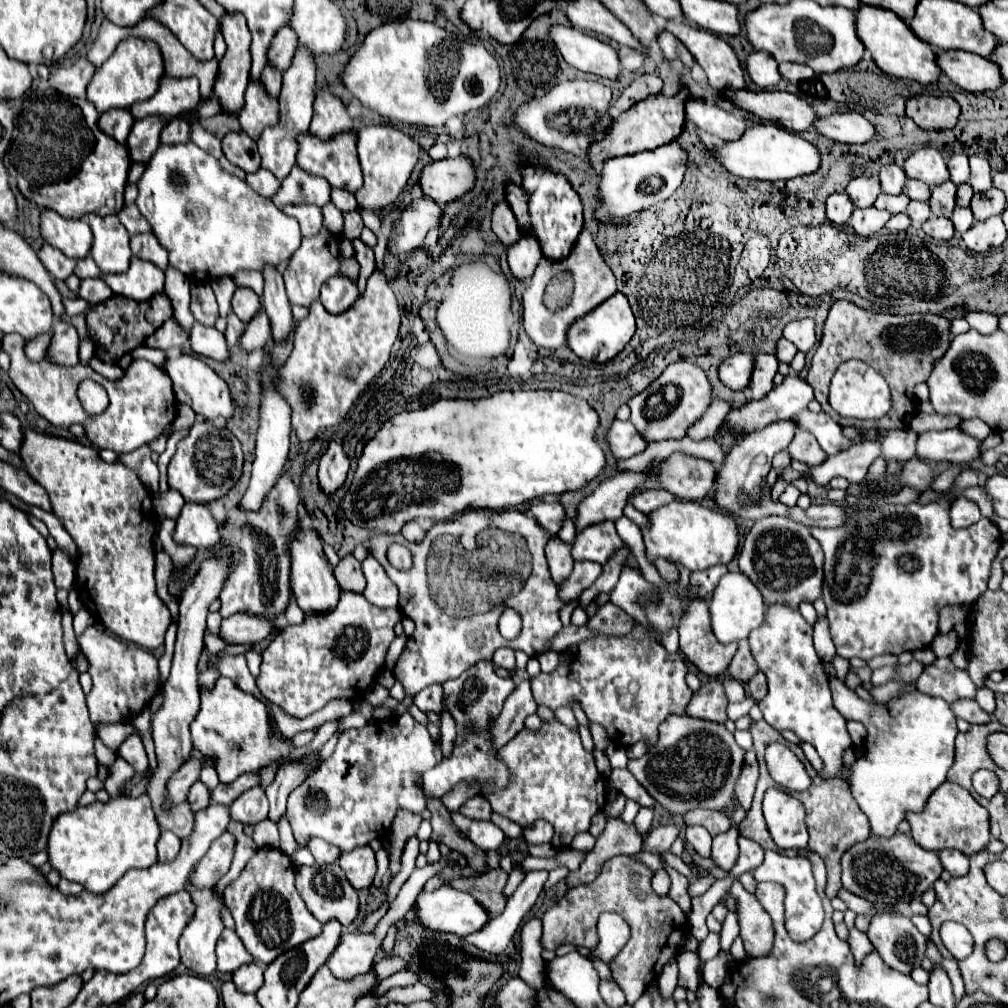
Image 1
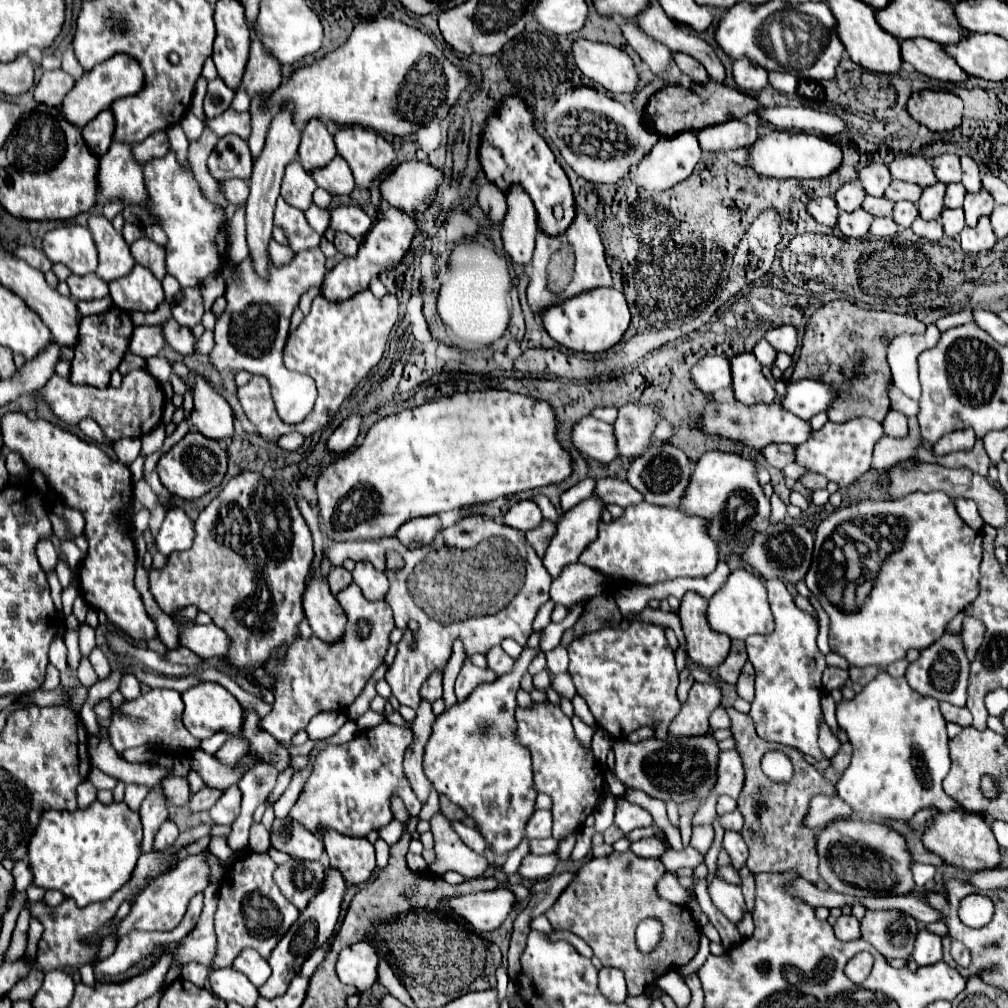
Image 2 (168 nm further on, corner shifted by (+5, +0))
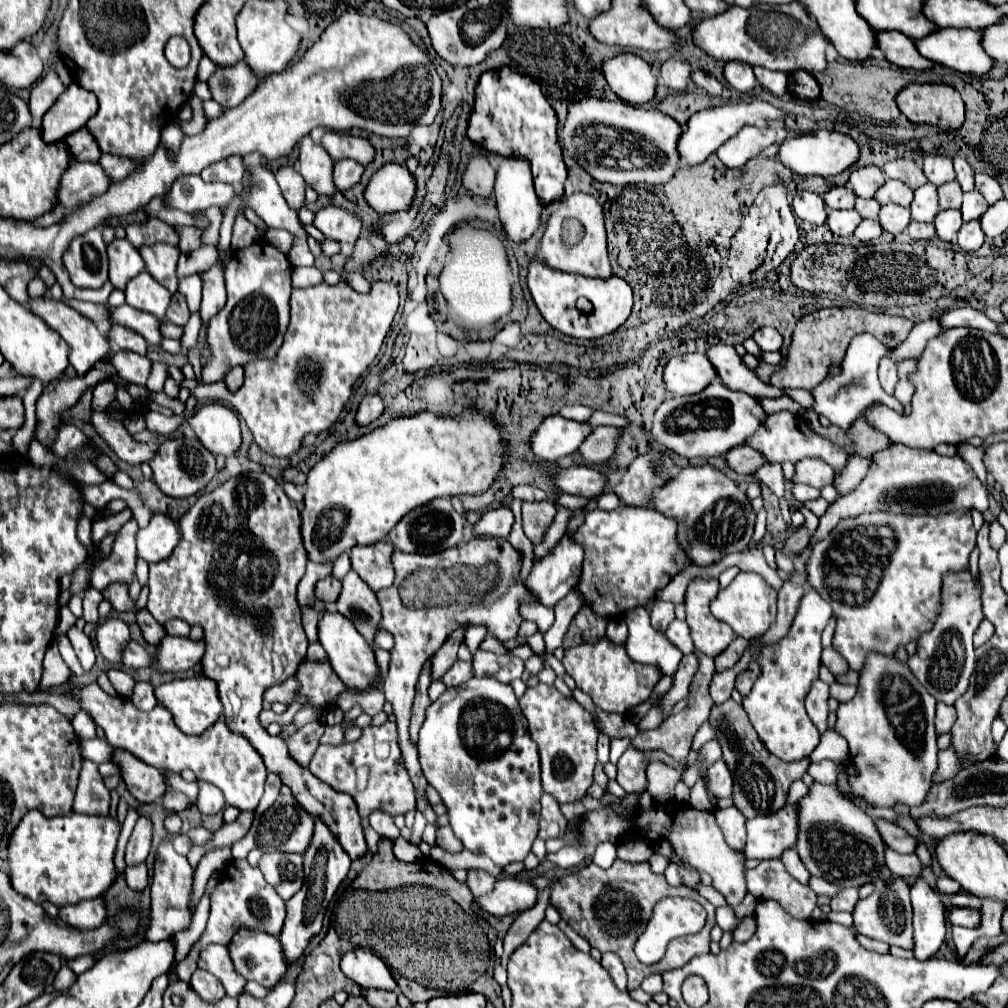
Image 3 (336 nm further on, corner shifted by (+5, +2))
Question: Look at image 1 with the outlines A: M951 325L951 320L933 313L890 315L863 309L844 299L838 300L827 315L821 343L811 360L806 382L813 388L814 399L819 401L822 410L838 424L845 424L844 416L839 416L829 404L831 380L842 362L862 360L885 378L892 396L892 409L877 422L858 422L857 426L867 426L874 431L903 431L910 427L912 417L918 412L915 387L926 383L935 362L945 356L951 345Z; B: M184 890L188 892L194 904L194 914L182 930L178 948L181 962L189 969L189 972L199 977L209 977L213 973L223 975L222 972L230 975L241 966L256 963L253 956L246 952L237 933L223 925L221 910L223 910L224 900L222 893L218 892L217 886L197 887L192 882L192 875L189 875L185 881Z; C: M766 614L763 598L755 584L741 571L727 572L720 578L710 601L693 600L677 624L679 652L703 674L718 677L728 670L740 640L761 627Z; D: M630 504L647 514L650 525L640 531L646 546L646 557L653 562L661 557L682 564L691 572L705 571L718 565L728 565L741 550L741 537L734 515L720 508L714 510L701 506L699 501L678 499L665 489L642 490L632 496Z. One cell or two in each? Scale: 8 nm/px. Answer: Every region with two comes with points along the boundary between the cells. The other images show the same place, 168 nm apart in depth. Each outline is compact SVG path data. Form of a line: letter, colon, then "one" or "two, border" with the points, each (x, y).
A: one
B: two, border (225, 928), (220, 933), (215, 946), (217, 972)
C: two, border (708, 601), (710, 625), (714, 635), (722, 642), (735, 641), (737, 643)
D: two, border (677, 499), (655, 509), (648, 515)

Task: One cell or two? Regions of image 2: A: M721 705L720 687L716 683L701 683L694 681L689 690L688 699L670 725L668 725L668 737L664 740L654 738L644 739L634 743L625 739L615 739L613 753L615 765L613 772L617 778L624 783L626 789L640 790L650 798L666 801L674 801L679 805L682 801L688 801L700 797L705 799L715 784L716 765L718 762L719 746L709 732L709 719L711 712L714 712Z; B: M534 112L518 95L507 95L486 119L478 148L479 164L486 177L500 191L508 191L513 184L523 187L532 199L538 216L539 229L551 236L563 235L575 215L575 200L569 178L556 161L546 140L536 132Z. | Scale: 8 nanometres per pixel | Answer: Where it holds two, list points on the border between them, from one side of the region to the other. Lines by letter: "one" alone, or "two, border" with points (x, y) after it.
A: two, border (707, 733), (684, 737), (669, 735)
B: one

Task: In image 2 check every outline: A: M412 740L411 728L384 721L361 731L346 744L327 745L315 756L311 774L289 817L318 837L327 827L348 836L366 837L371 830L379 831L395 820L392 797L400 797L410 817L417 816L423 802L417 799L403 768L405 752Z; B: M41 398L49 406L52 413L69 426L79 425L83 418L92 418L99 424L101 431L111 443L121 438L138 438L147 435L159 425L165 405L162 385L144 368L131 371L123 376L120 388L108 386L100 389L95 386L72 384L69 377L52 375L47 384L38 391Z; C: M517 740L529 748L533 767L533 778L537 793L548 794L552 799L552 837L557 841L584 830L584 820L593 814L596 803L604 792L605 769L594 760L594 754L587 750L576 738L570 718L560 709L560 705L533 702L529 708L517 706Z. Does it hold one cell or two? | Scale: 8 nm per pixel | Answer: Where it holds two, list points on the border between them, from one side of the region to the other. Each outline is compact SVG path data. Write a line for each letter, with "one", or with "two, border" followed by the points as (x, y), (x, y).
A: one
B: one
C: one

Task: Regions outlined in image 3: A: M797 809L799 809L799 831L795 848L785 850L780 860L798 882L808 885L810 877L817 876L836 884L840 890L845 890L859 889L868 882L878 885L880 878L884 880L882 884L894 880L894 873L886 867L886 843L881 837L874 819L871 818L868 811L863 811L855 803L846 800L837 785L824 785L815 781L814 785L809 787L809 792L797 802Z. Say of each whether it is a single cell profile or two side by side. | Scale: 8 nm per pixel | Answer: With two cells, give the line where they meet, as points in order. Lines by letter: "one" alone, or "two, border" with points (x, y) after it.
A: two, border (795, 848), (801, 862), (811, 875)

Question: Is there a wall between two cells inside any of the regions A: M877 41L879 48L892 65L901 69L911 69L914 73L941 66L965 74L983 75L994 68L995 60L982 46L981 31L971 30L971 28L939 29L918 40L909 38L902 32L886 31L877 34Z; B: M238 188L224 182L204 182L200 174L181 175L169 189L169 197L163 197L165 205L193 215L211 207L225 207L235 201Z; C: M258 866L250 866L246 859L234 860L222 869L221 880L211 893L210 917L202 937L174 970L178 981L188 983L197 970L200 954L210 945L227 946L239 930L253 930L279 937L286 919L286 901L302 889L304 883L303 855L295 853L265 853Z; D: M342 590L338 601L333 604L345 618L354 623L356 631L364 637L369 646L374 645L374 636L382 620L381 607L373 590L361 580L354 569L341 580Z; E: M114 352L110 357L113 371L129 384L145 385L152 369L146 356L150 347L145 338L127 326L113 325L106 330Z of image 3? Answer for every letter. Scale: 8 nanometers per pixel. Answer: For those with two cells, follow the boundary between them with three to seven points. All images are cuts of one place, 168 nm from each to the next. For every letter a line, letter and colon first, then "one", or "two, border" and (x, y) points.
A: two, border (915, 40), (916, 48), (936, 65)
B: one
C: two, border (257, 866), (263, 877), (285, 901)
D: one
E: two, border (114, 350), (130, 350), (145, 356)

